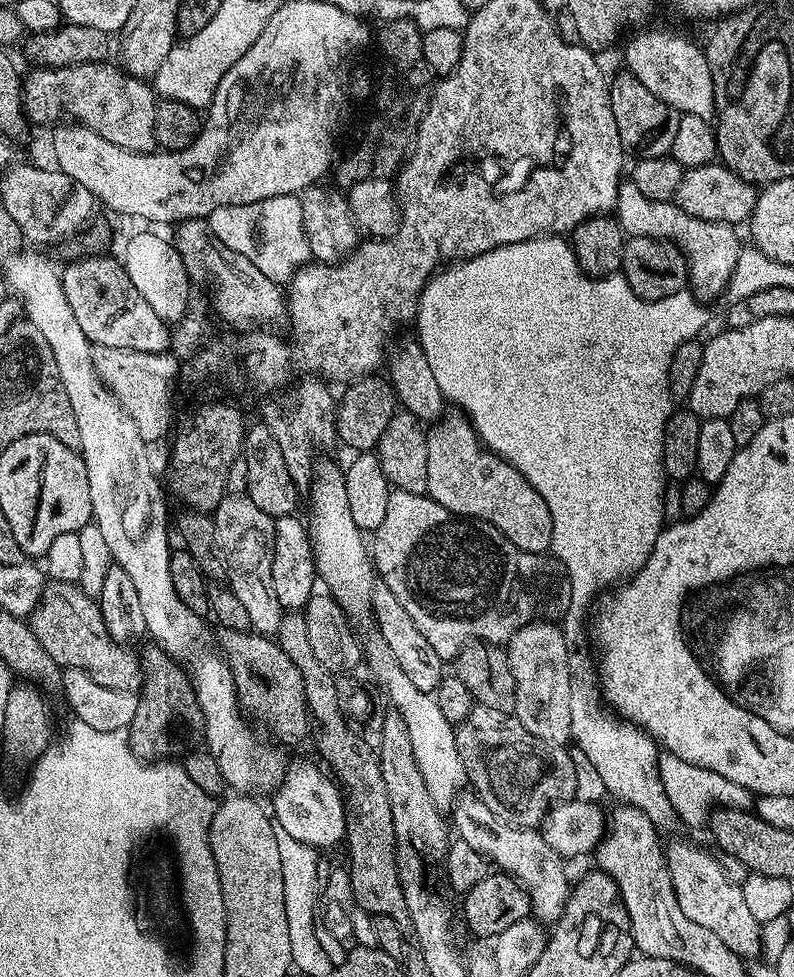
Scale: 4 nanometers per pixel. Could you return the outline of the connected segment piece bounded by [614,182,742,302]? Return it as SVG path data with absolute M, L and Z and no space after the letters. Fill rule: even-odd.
M630 182L621 183L614 216L628 236L649 236L668 240L680 247L688 260L688 282L697 300L709 302L708 300L714 299L715 296L725 295L730 274L734 274L734 266L738 262L738 254L742 247L742 241L736 237L737 229L733 225L694 218L672 200L646 198L646 194L642 194L638 186Z

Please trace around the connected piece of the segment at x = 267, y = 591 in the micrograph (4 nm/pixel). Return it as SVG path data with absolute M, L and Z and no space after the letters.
M228 494L216 507L214 519L216 545L220 547L228 567L226 584L243 603L249 619L249 629L261 634L275 634L280 625L282 609L274 594L272 581L276 525L274 517L258 510L258 506L254 506L254 502L246 494Z

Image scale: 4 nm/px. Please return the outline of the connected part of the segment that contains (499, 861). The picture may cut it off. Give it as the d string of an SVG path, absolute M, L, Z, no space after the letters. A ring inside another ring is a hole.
M464 794L457 799L450 812L450 824L459 839L470 842L478 854L485 856L499 871L513 876L525 888L532 903L531 915L535 919L545 926L555 924L568 901L570 880L568 884L565 861L554 850L550 850L543 831L507 824L505 820L490 814L490 810L486 810L486 806L475 794Z

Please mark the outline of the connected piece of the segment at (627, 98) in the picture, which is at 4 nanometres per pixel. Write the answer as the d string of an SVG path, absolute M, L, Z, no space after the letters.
M621 70L616 77L611 77L608 97L610 111L614 113L614 122L618 125L618 138L629 157L645 160L671 153L681 113L675 112L669 104L662 102L658 94L646 90L646 86L638 82L636 75L627 70Z

